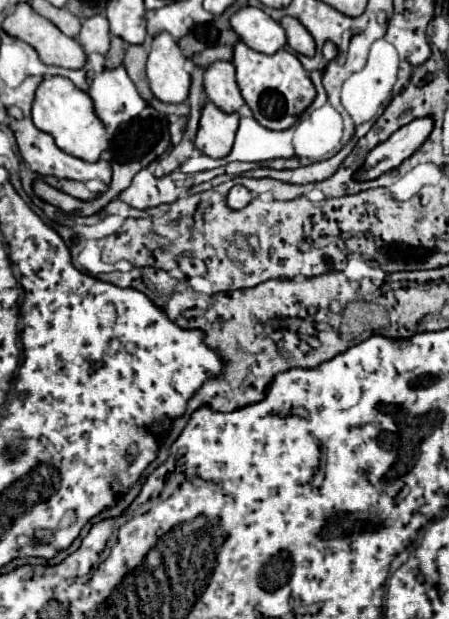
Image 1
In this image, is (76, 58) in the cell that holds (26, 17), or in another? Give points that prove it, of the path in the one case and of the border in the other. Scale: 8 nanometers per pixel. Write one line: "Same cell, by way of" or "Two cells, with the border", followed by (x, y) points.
Same cell, by way of (50, 38)

